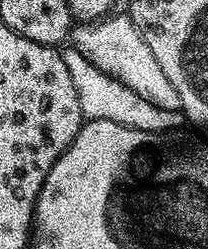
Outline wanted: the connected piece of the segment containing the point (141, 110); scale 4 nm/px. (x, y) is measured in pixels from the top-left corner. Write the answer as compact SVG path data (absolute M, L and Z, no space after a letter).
M72 48L62 51L65 60L65 68L69 68L69 77L73 80L73 89L77 91L77 104L81 104L81 112L84 119L96 122L97 120L109 120L113 124L128 126L134 130L144 130L150 134L163 134L171 132L174 126L184 125L185 118L182 113L165 111L156 105L143 100L136 92L119 79L101 72L93 63L81 56L80 52Z

